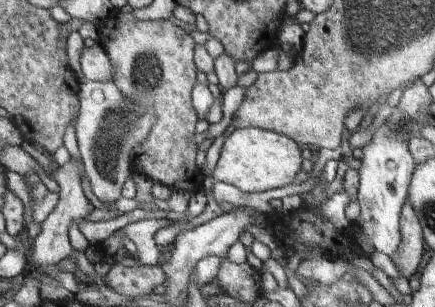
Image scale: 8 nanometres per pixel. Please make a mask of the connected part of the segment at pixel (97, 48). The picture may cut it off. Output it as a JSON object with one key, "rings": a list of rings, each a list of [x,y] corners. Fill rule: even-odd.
{"rings":[[[99,41],[91,47],[84,47],[80,64],[88,81],[109,82],[114,78],[113,62]]]}

